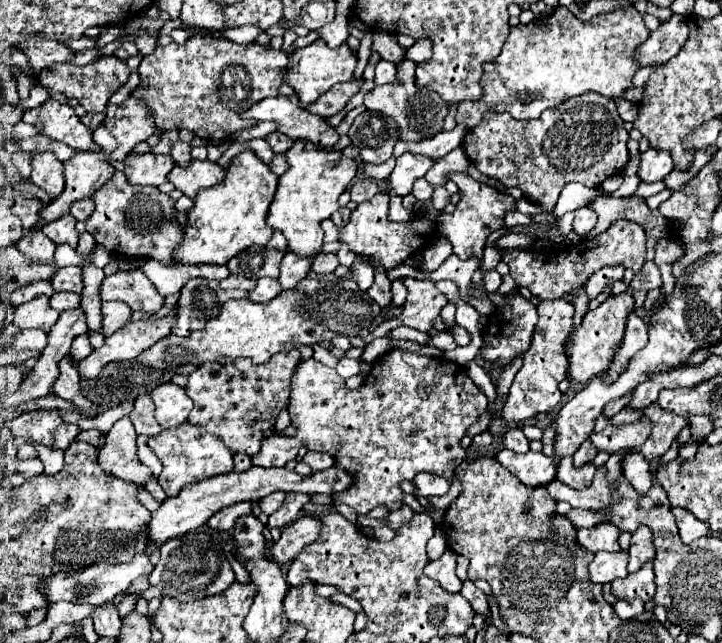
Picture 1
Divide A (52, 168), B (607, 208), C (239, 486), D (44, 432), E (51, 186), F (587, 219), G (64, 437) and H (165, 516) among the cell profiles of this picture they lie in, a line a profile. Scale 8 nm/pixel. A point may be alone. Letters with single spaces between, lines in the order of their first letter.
A E
B
C H
D
F
G

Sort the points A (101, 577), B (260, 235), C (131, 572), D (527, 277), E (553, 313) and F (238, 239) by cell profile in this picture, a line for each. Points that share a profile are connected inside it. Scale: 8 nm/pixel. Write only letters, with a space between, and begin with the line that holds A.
A C
B F
D
E

